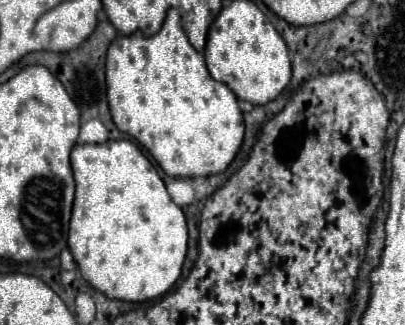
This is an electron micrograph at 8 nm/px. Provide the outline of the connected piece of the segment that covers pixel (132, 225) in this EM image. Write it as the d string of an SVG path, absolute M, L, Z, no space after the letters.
M131 141L75 145L71 151L71 166L75 198L69 227L69 251L77 261L83 279L109 299L143 303L165 295L181 277L189 235L183 209L169 197L157 169Z

